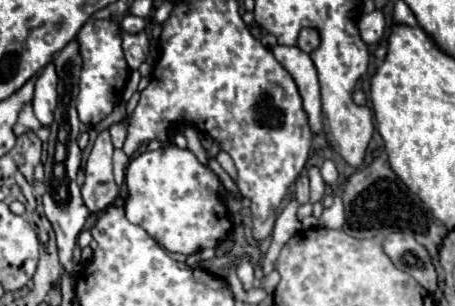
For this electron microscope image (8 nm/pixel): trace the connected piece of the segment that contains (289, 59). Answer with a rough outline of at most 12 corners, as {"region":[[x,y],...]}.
{"region":[[298,46],[272,54],[294,76],[310,128],[322,130],[320,84],[310,54]]}

